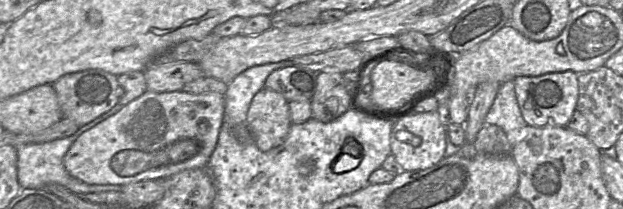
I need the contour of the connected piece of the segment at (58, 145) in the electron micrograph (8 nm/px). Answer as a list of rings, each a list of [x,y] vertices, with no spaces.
[[[119,102],[112,107],[108,112],[97,117],[93,121],[87,123],[86,125],[80,127],[71,136],[56,139],[45,143],[36,144],[21,144],[16,146],[17,151],[17,171],[18,171],[18,182],[22,189],[41,189],[43,185],[48,183],[60,184],[74,193],[98,193],[98,192],[108,192],[108,191],[121,191],[121,185],[91,185],[84,183],[74,177],[72,177],[64,167],[64,156],[75,142],[75,140],[87,130],[93,128],[102,121],[108,119],[109,117],[116,114],[123,106]]]

